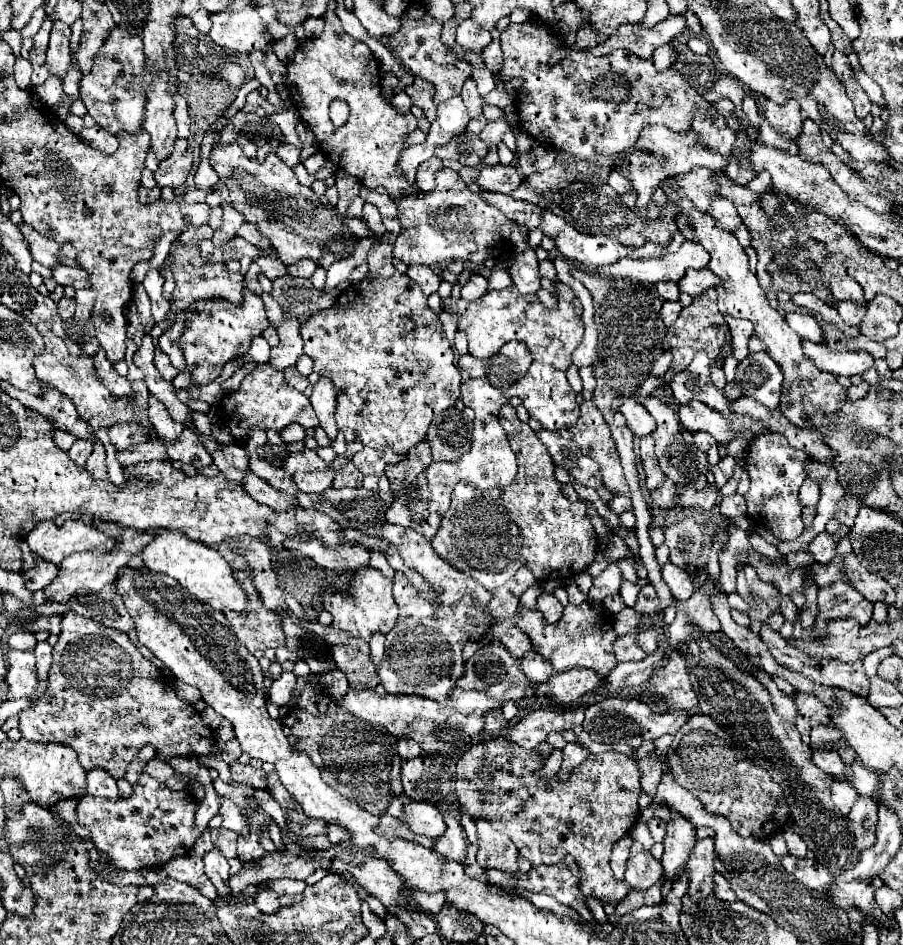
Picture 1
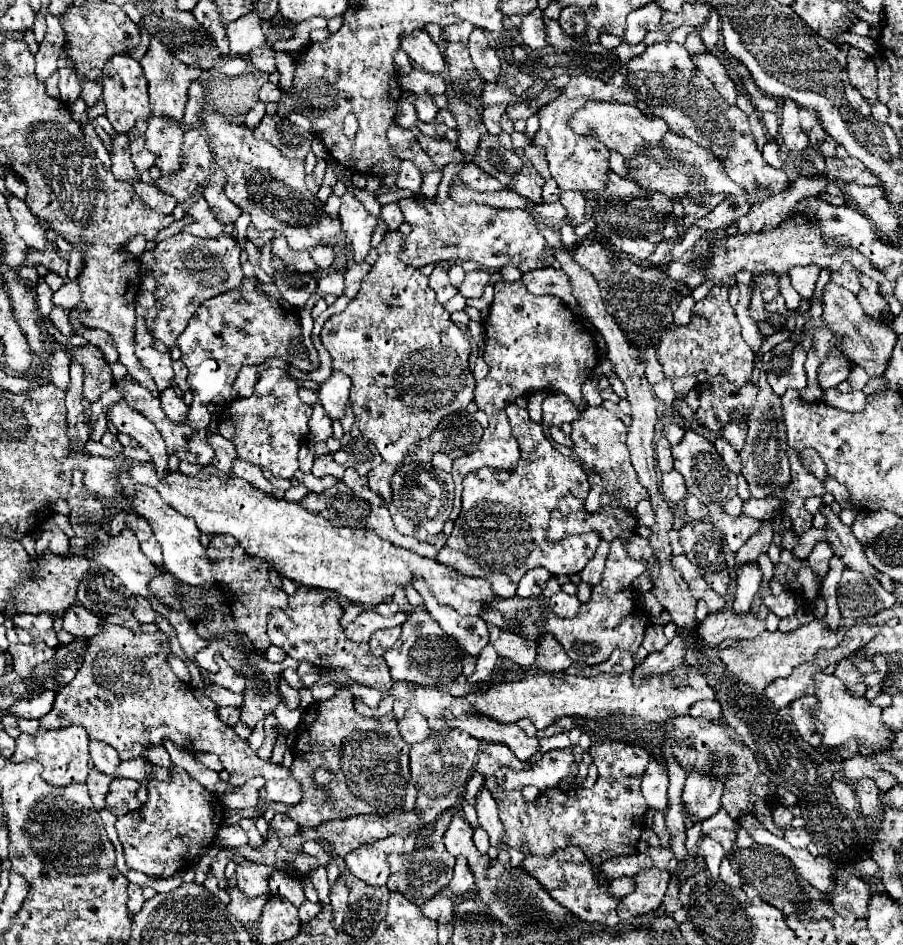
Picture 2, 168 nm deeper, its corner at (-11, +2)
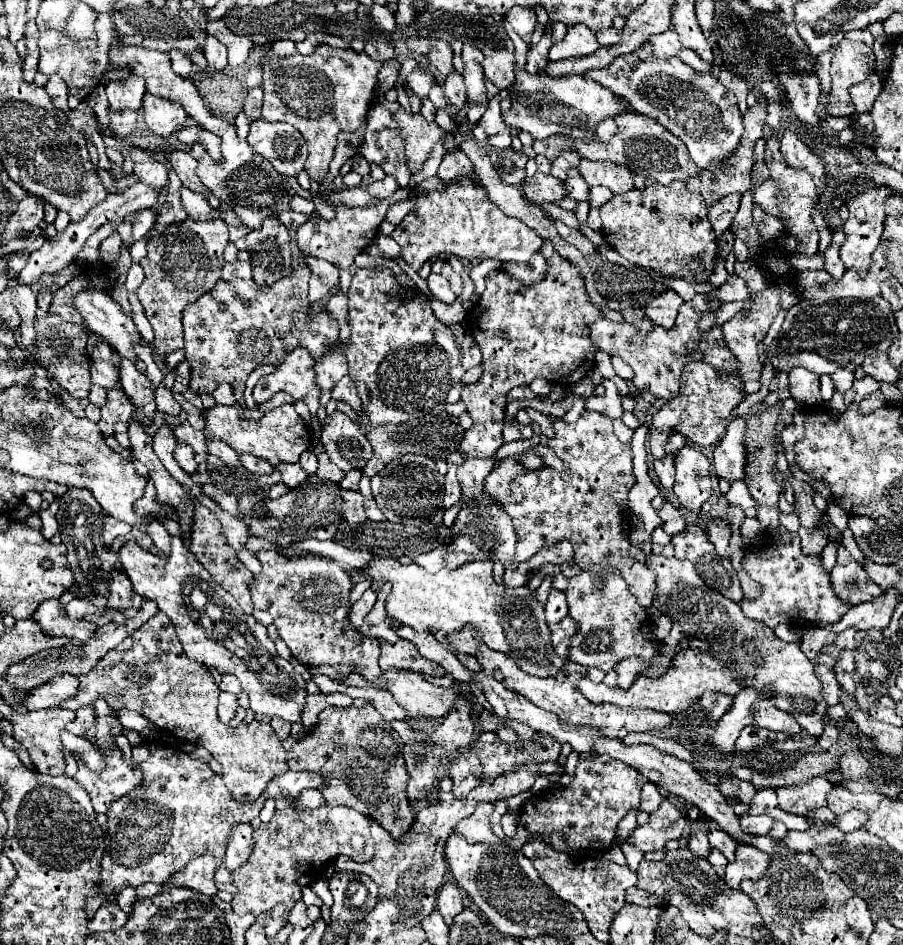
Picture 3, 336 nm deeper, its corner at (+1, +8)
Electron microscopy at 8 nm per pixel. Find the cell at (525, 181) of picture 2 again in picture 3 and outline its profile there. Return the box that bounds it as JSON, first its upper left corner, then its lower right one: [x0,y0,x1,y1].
[522,173,564,205]

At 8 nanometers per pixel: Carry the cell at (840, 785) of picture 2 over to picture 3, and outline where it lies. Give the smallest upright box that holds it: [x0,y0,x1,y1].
[778,777,834,815]

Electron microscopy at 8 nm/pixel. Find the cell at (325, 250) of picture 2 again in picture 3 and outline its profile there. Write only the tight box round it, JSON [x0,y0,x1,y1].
[296,187,410,265]

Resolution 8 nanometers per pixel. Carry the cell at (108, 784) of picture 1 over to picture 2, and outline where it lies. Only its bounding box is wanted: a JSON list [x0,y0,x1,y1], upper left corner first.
[88,739,120,775]

